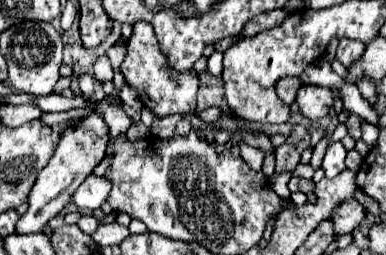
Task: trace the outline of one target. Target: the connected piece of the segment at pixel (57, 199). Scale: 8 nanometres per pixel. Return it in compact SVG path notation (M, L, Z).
M97 112L87 114L85 118L77 116L77 128L69 128L69 132L61 134L61 140L49 160L49 164L39 172L31 192L29 192L29 208L17 222L17 234L33 234L43 232L47 222L57 216L69 202L77 186L93 172L93 168L105 158L107 144L111 140L109 126L105 124L103 116Z

